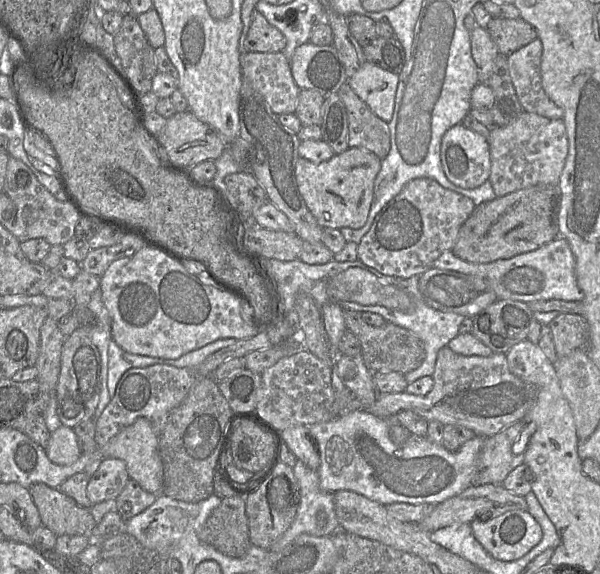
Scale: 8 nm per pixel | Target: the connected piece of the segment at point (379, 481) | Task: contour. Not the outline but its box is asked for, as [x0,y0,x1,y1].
[307,410,485,506]

